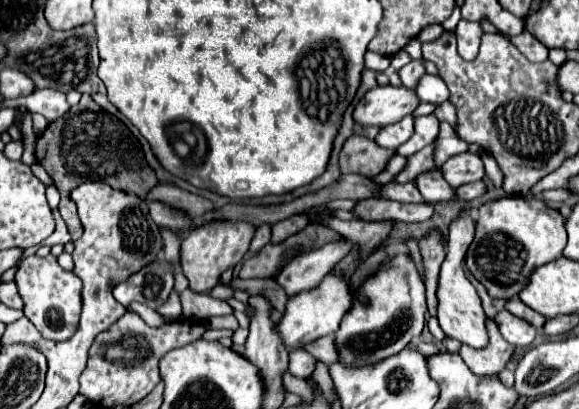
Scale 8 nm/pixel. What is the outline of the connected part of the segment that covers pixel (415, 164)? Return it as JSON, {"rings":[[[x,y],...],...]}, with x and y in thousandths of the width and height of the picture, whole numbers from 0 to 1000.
{"rings":[[[746,350],[746,355],[732,359],[725,374],[715,374],[712,384],[705,384],[705,403],[701,403],[701,413],[684,433],[684,443],[687,443],[687,447],[708,443],[708,438],[715,438],[718,428],[725,428],[725,423],[732,423],[732,418],[743,418],[743,413],[750,413],[750,408],[753,408],[753,403],[750,403],[750,350]]]}

